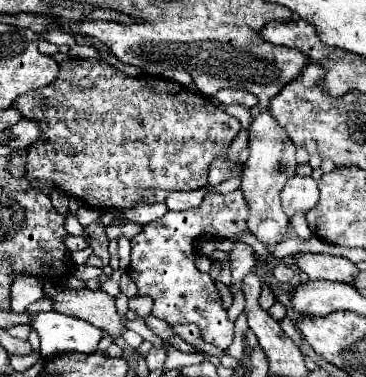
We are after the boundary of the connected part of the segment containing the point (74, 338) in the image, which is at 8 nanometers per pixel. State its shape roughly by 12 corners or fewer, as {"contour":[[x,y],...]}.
{"contour":[[55,311],[35,315],[43,357],[95,353],[105,335]]}

